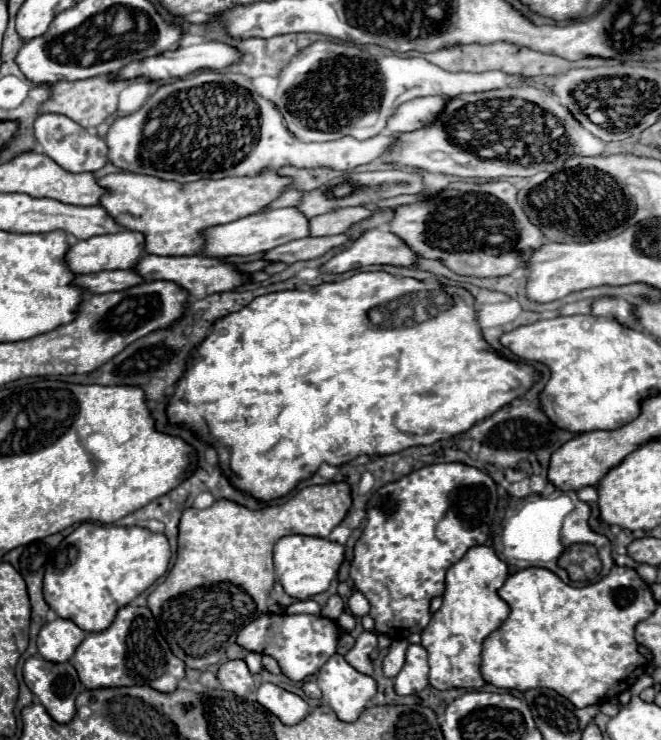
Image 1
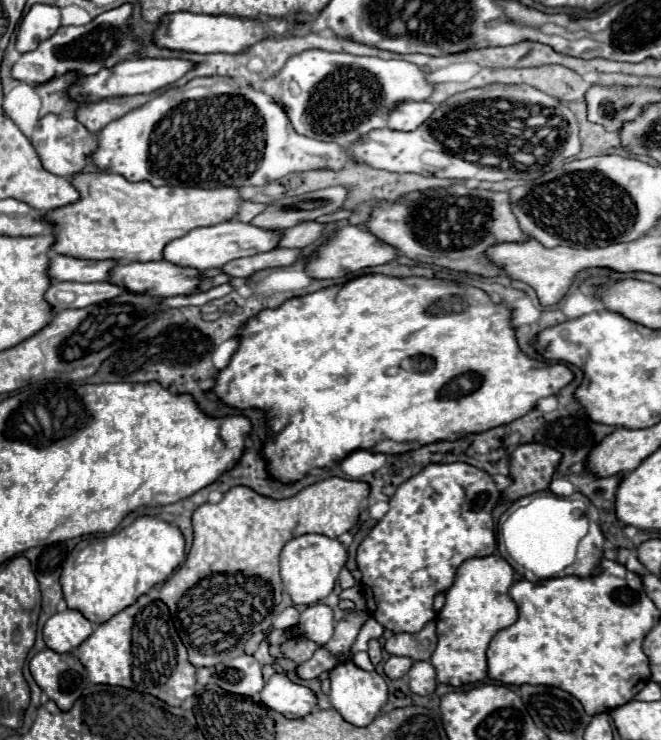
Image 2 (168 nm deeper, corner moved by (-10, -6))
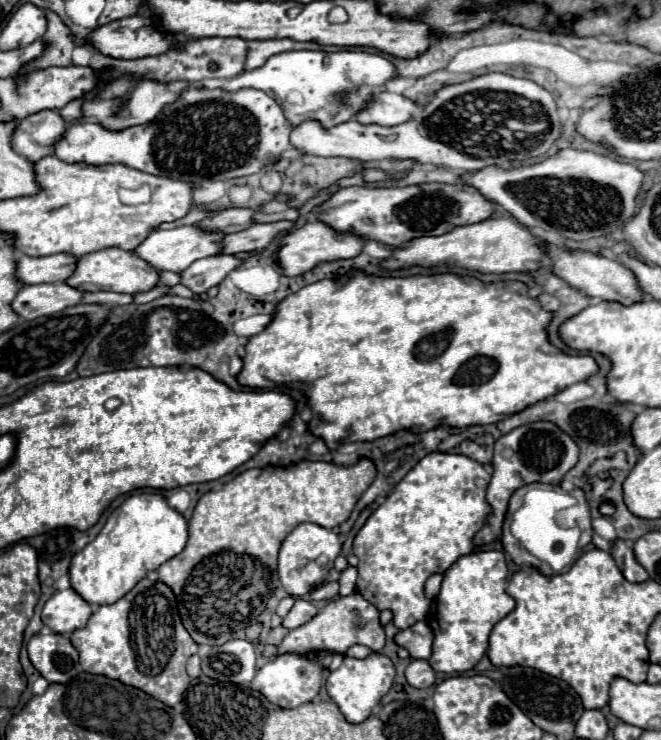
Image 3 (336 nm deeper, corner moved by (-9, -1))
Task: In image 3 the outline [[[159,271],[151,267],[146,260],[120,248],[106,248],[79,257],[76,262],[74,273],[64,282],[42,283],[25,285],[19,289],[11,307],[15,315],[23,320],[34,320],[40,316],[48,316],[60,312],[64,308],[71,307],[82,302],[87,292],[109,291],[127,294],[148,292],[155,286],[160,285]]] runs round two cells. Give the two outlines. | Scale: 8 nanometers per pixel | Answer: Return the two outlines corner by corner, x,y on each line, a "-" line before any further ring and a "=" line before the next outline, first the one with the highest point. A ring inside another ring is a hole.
106,248
79,257
76,262
74,273
67,277
66,284
78,288
83,292
109,291
127,294
138,294
148,292
155,286
160,285
159,271
151,267
146,260
139,259
139,256
120,248
=
66,281
25,285
11,301
11,307
21,319
34,320
81,303
86,293
70,287

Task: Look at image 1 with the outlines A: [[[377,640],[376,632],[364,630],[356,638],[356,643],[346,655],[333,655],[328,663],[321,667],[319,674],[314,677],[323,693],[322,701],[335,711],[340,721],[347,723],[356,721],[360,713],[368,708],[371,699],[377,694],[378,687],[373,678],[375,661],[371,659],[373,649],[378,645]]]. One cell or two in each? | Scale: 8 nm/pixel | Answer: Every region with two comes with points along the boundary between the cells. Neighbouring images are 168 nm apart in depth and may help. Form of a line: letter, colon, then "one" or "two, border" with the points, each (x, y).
A: two, border (344, 656), (354, 668), (372, 676)

